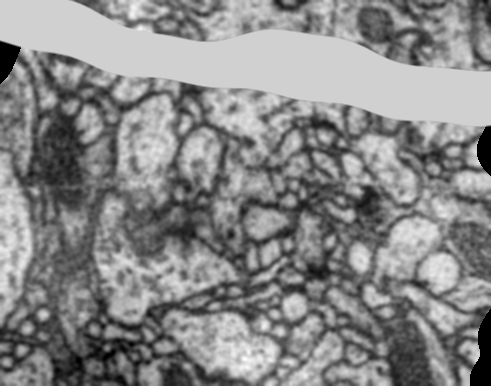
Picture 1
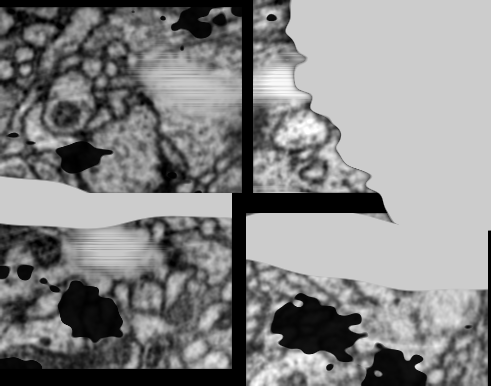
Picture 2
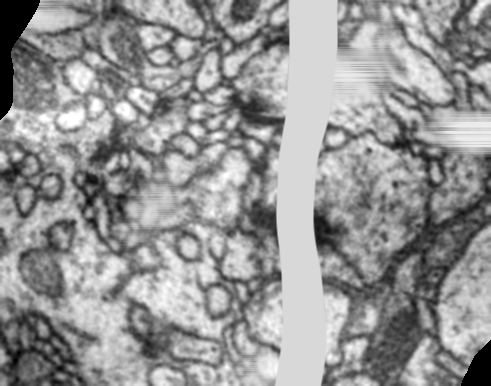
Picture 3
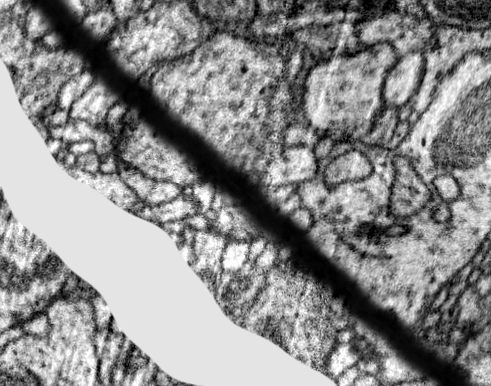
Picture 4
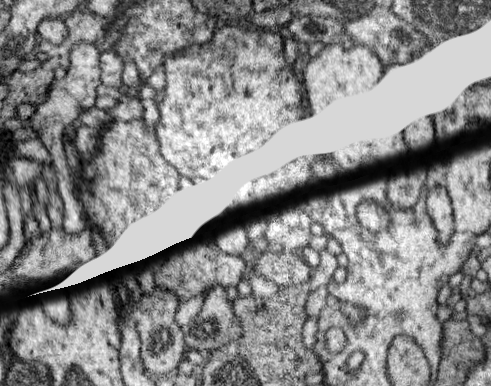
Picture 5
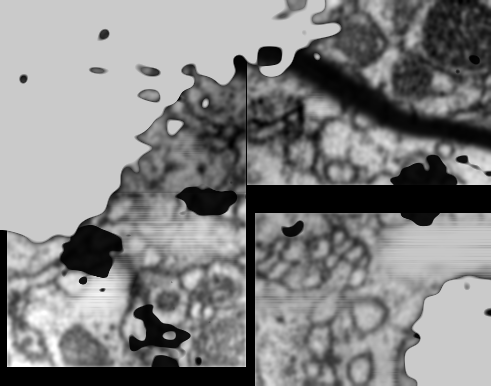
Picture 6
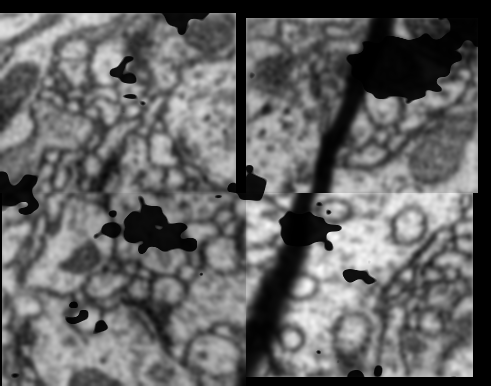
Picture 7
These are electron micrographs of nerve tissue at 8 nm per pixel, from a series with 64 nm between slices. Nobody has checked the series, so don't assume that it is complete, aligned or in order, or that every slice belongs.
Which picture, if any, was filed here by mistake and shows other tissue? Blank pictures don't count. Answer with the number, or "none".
none

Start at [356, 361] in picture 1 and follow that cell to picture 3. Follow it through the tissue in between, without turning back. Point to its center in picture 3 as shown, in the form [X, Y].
[151, 36]

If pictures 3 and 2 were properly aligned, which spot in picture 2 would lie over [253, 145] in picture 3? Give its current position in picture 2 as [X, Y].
[204, 180]

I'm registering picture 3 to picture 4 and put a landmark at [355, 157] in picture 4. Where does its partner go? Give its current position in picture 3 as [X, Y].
[226, 312]

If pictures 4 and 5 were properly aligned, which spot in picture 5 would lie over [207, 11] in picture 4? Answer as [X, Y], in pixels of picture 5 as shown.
[203, 9]

